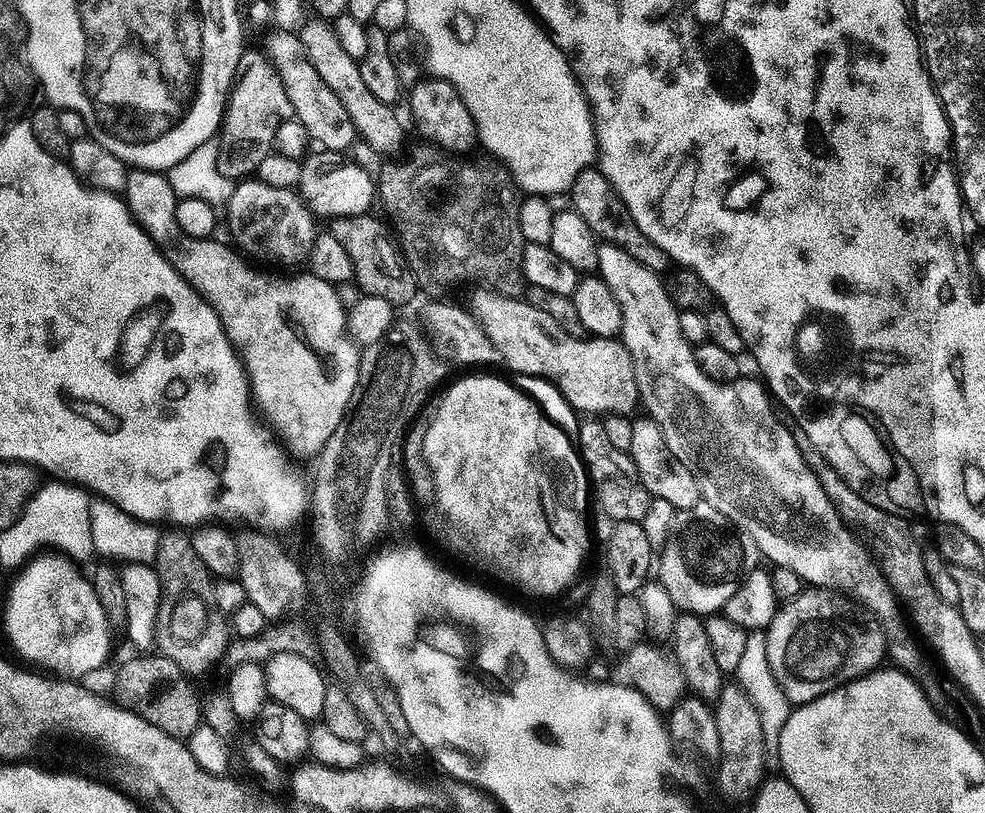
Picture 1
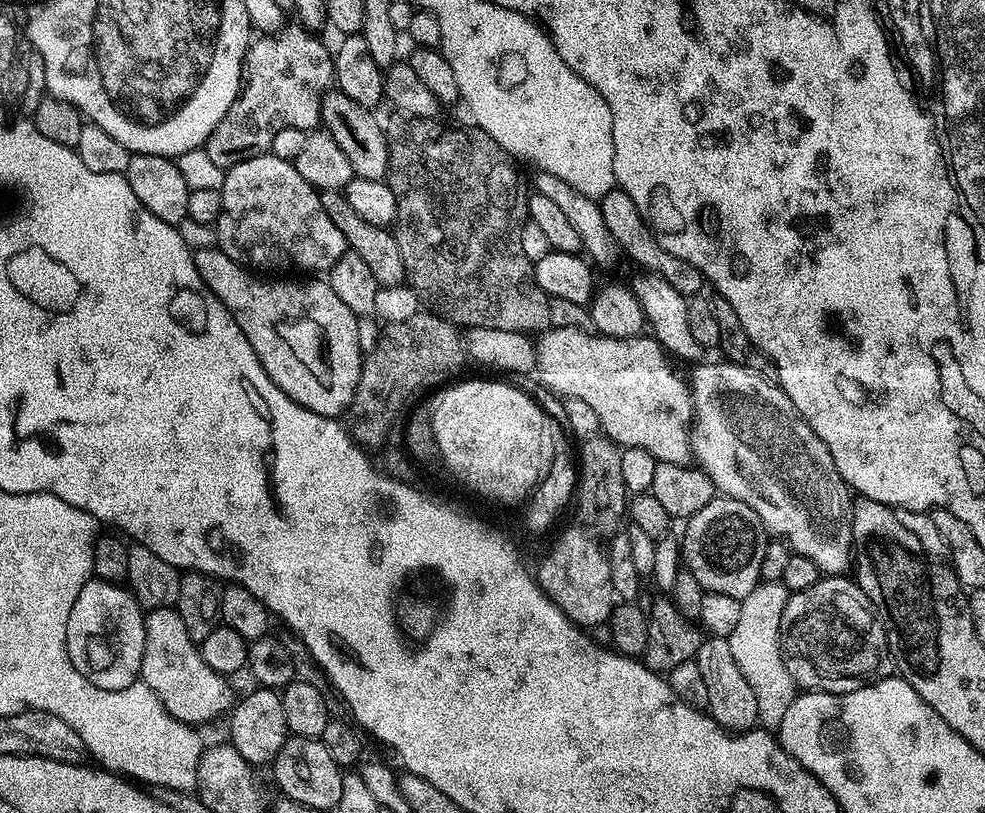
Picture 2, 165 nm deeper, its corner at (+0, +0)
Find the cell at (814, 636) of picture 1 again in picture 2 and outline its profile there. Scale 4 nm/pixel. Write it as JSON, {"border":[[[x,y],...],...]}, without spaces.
{"border":[[[844,574],[829,575],[810,586],[810,590],[789,595],[780,619],[780,653],[797,689],[809,692],[853,692],[891,677],[894,672],[887,627],[855,579]]]}

